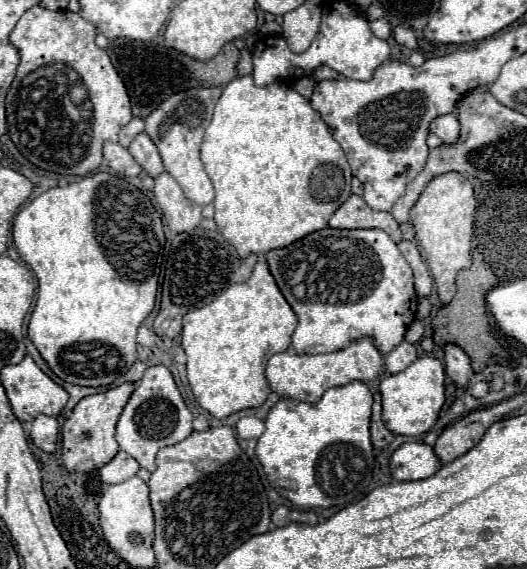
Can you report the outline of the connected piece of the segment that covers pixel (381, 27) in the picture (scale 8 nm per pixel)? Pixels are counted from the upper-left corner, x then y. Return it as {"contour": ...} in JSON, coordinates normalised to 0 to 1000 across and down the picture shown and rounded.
{"contour":[[[731,32],[708,35],[708,39],[704,39],[704,53],[708,53],[708,60],[712,60],[715,67],[723,67],[723,70],[734,70],[734,67],[742,63],[742,46],[738,46],[738,39],[734,39]]]}

